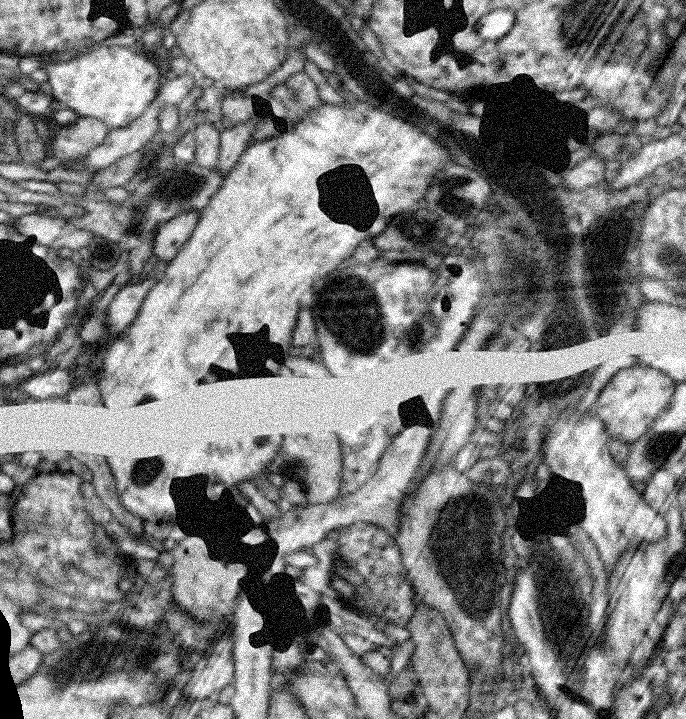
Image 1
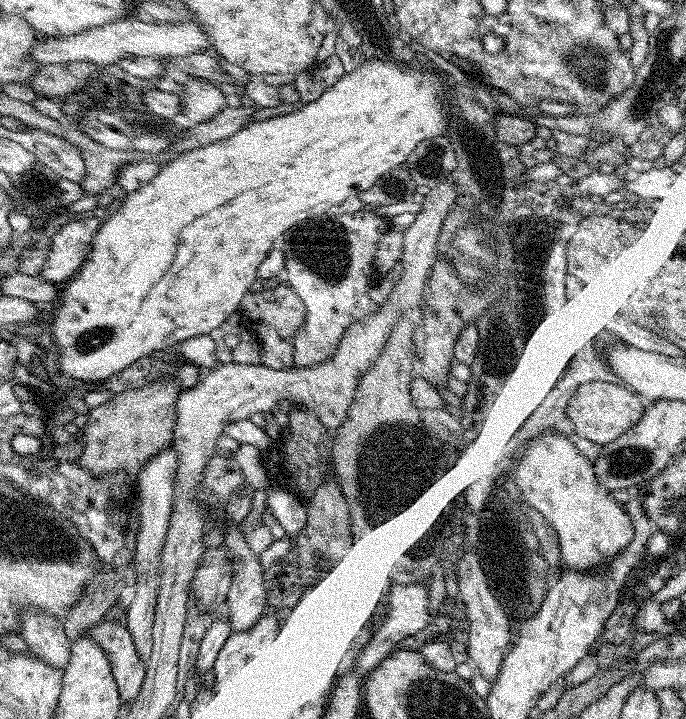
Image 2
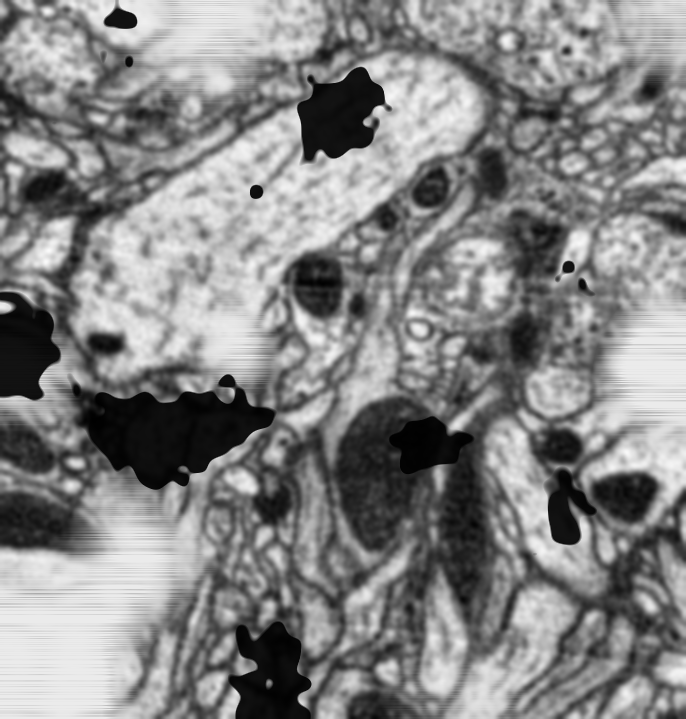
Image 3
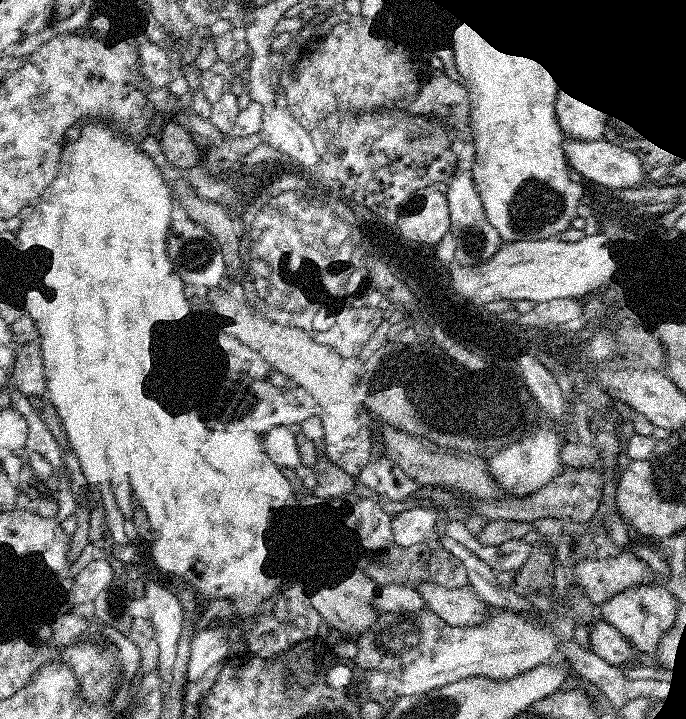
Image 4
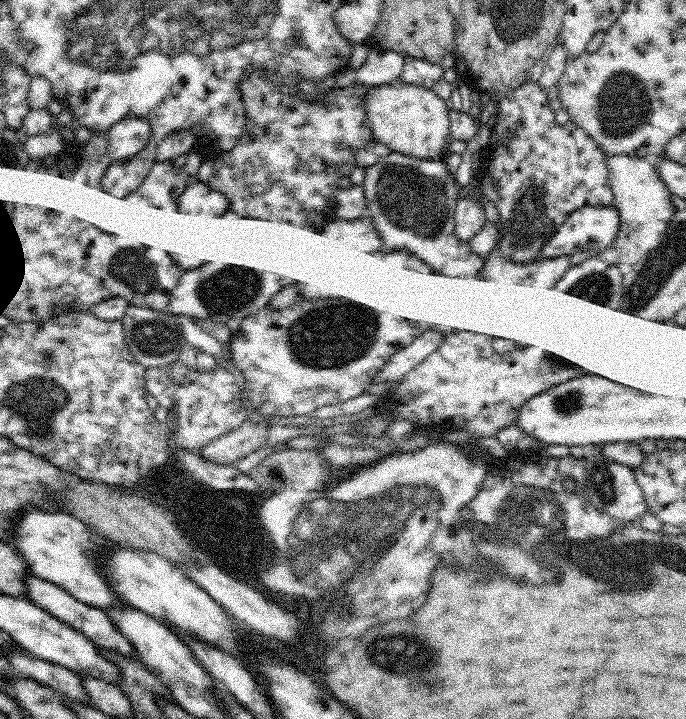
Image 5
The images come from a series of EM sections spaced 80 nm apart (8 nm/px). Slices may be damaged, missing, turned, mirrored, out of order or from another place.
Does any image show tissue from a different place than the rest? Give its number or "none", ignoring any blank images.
5

